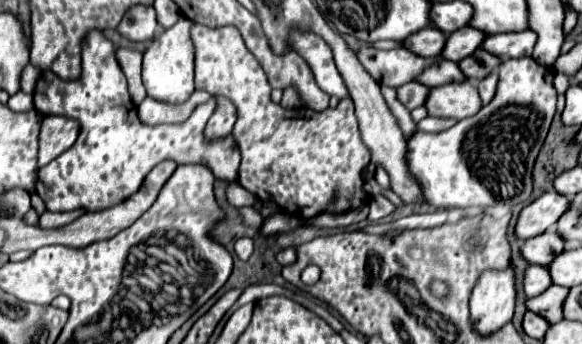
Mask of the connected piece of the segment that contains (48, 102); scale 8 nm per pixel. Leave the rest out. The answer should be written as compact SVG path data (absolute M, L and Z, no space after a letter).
M98 29L88 31L88 35L82 39L82 77L78 81L64 81L52 71L44 71L36 89L34 89L34 107L44 113L44 115L66 115L70 119L82 121L82 131L76 139L76 143L64 151L60 157L56 157L52 163L42 167L38 171L38 183L36 183L36 193L42 197L44 205L48 211L74 211L74 209L84 209L88 213L96 213L102 209L110 209L112 205L118 205L126 201L138 187L142 185L142 179L152 171L154 165L158 165L164 159L174 159L178 164L198 163L208 167L216 179L220 181L236 181L238 177L238 167L240 167L240 151L234 135L226 135L220 139L208 139L204 135L206 123L210 115L216 109L216 101L210 99L202 103L184 123L174 123L174 125L142 125L136 107L130 99L128 93L128 83L126 77L116 61L116 47L114 43Z

